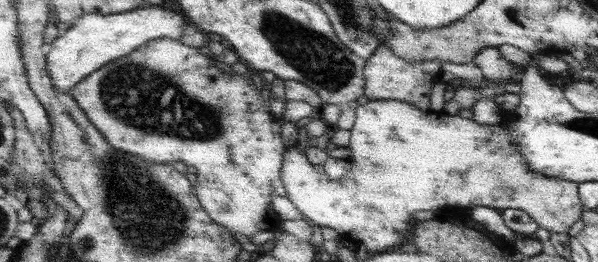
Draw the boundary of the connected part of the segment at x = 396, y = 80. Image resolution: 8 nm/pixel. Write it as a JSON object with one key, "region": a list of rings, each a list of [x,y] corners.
{"region":[[[379,44],[365,60],[363,66],[363,94],[369,101],[398,100],[415,106],[418,110],[426,111],[429,106],[429,92],[434,82],[439,80],[438,61],[410,64],[394,56],[387,46]]]}

